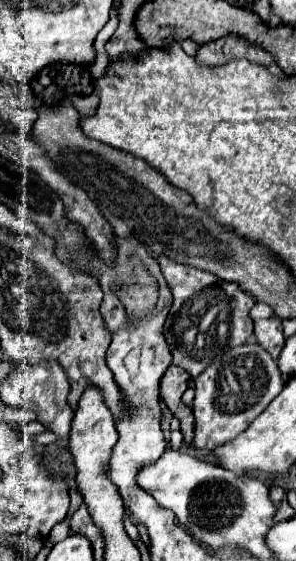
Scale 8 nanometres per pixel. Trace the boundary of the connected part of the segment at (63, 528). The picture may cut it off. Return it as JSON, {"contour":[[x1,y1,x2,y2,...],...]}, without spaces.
{"contour":[[64,519,62,523,58,523,58,525,50,531,48,539,50,539,52,543,58,543,58,541,66,539,66,537,68,537,68,533,70,533,70,523,68,523,68,519]]}

